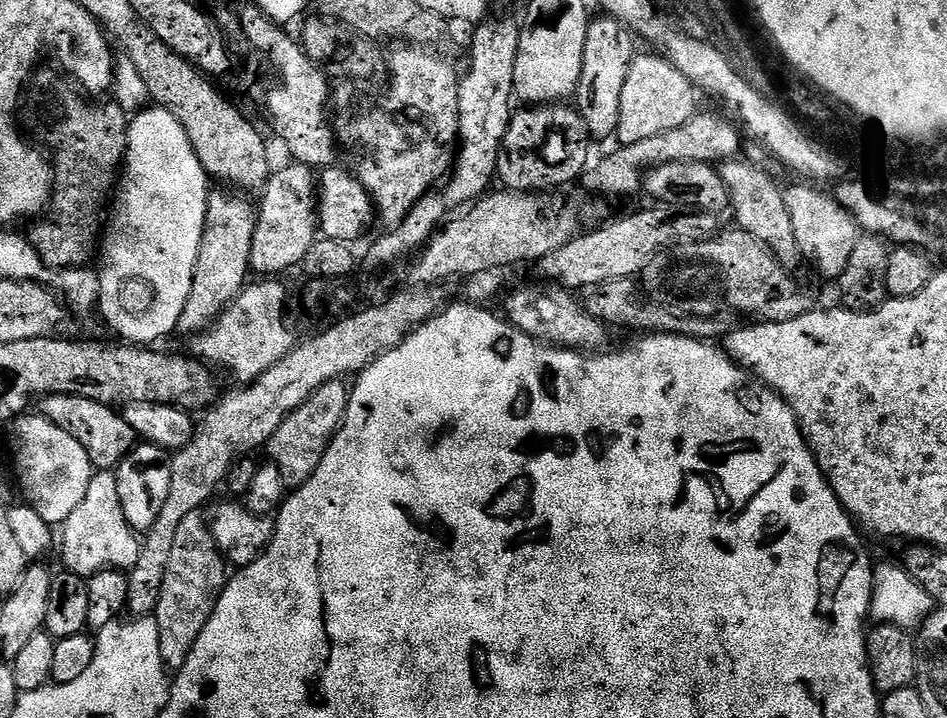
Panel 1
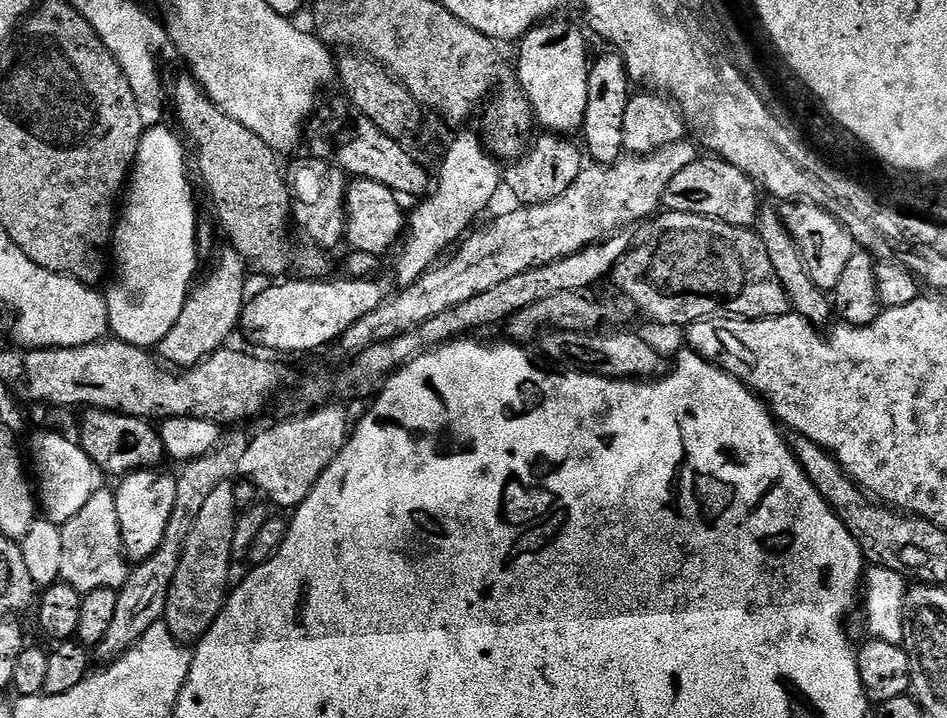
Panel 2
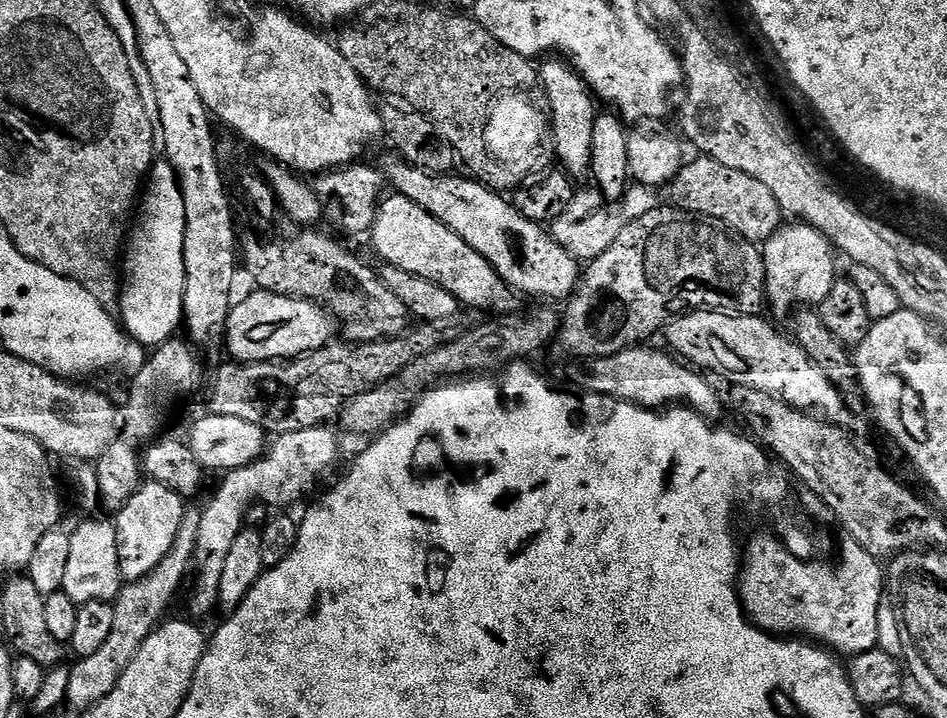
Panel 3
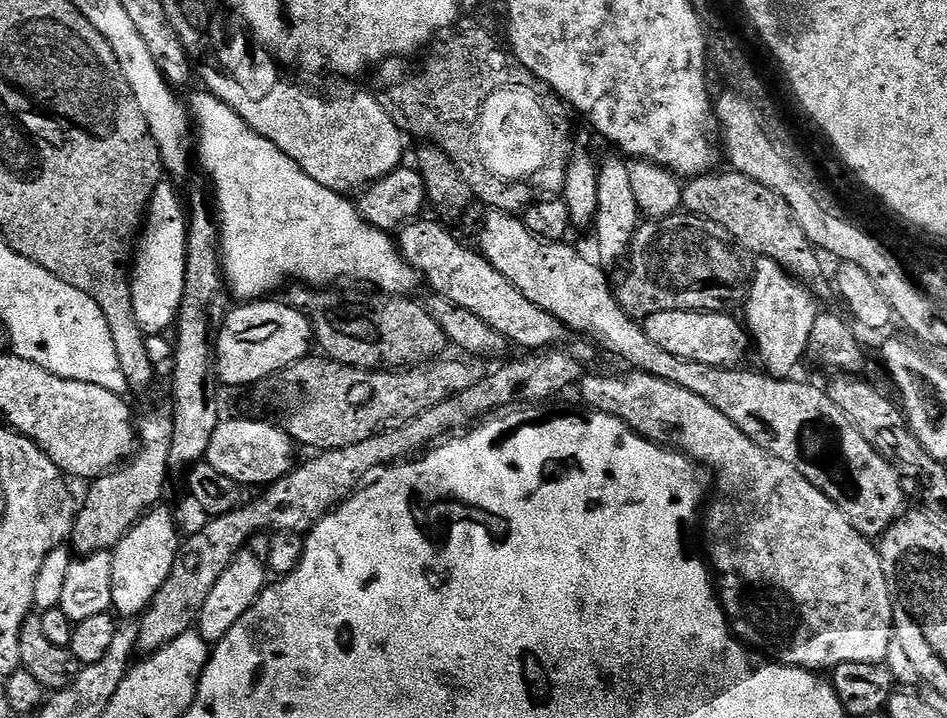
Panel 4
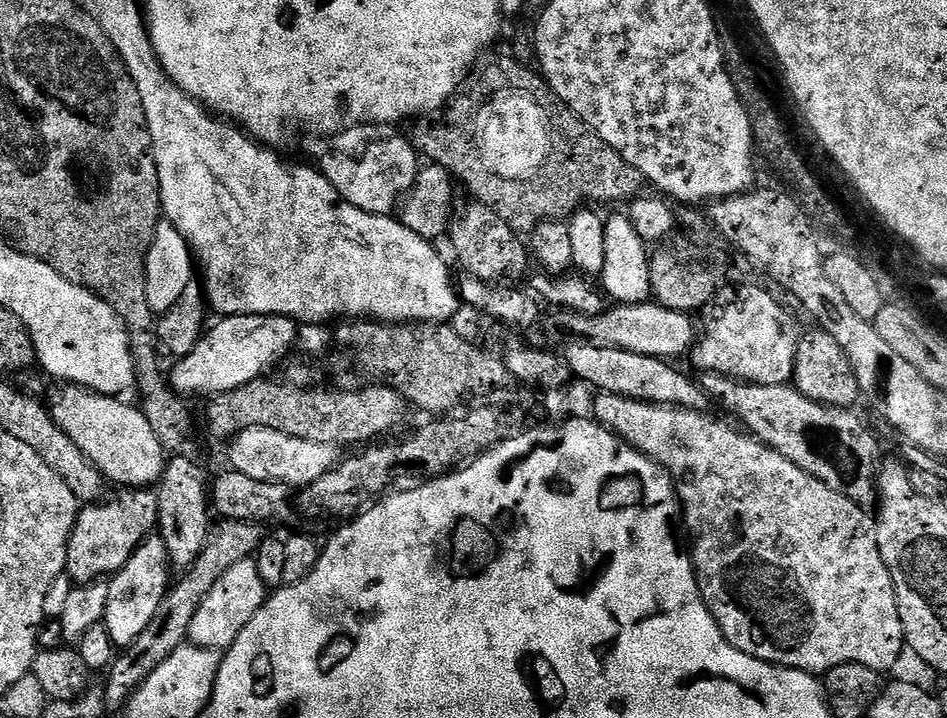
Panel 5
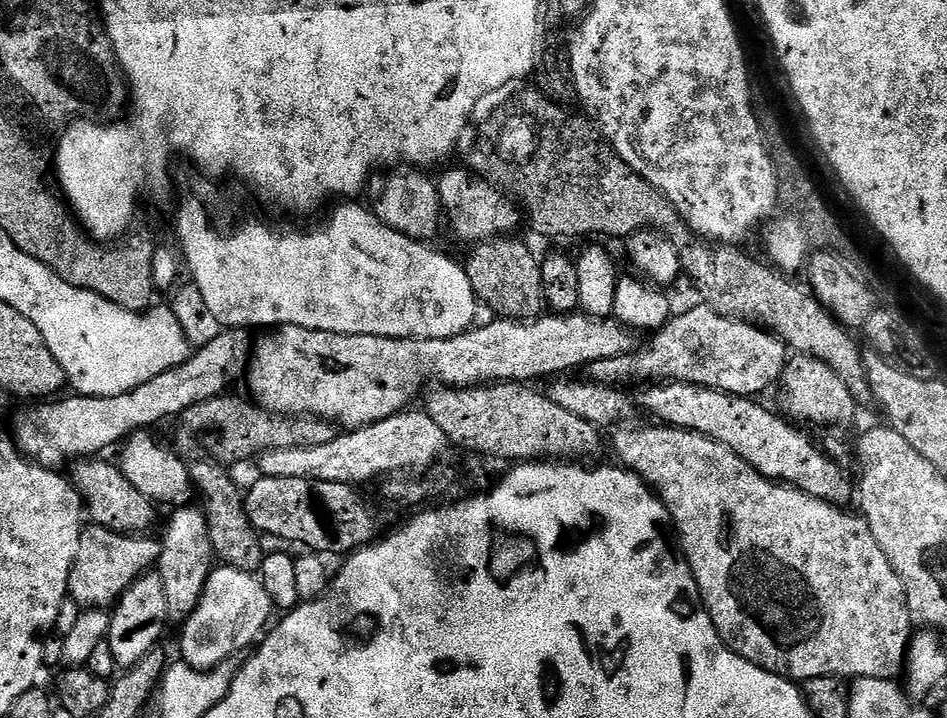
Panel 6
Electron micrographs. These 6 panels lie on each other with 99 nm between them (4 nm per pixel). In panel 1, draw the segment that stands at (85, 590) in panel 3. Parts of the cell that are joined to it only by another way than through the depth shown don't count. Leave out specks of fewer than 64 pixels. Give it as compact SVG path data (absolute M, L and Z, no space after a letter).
M100 470L93 475L86 498L82 498L74 514L64 520L62 531L64 537L61 540L59 537L58 552L60 548L63 567L74 575L87 578L107 568L131 570L138 562L142 540L130 522L126 522L126 514L122 514L116 478L111 471Z

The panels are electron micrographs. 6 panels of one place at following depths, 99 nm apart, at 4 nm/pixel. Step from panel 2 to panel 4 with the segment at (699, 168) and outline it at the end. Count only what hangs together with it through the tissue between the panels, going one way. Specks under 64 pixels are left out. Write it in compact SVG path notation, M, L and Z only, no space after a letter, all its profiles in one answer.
M731 170L694 176L684 184L682 208L689 216L709 220L717 229L727 233L745 253L753 252L756 258L770 258L789 276L810 286L817 297L823 298L830 292L829 281L827 284L820 280L824 276L820 269L821 253L812 247L806 234L802 234L802 226L798 226L794 210L786 206L786 198L774 194L774 190L762 186L762 182L754 182L754 178Z

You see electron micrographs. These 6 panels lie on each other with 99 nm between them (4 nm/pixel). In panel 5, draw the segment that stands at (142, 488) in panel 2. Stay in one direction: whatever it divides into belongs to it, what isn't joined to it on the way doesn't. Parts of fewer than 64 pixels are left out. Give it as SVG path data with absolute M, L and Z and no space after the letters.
M153 534L140 543L138 550L134 550L130 562L126 562L126 566L122 566L122 570L118 570L107 581L108 605L102 622L106 630L110 630L110 638L117 649L130 647L134 638L138 638L138 634L142 634L146 626L150 626L154 614L158 614L158 606L162 606L164 595L170 587L168 572L170 573L168 551L159 535Z

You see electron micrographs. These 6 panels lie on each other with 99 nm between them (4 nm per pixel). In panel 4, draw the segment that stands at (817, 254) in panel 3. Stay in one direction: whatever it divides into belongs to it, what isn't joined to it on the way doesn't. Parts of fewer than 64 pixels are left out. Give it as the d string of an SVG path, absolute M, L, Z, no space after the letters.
M765 256L755 261L750 272L748 299L742 305L743 323L750 333L754 352L760 355L763 371L769 376L788 378L810 348L810 330L818 315L817 297L801 281L791 277L784 268Z

